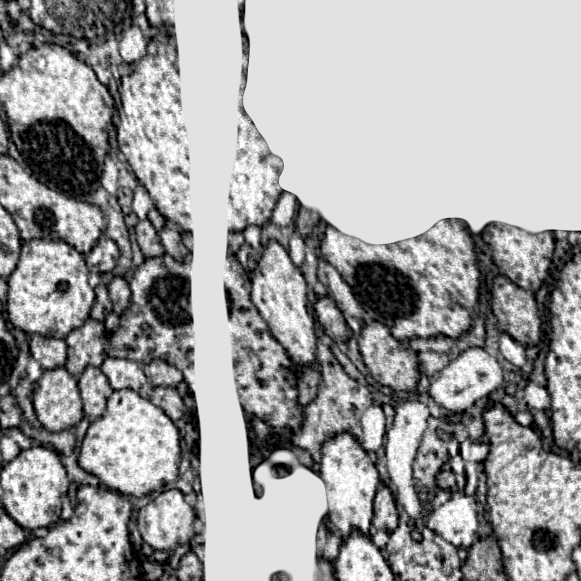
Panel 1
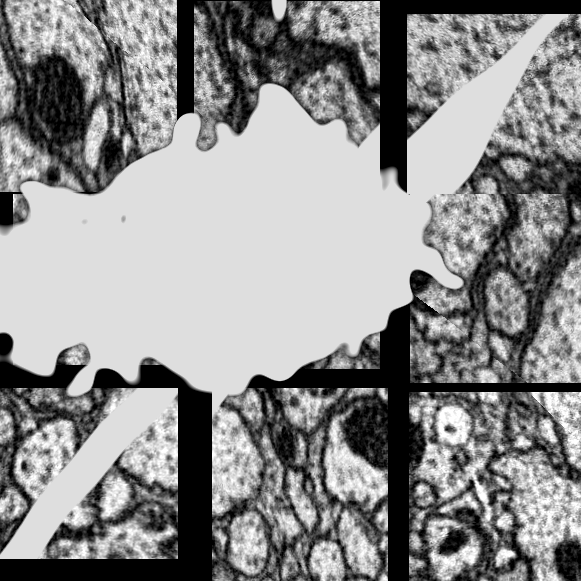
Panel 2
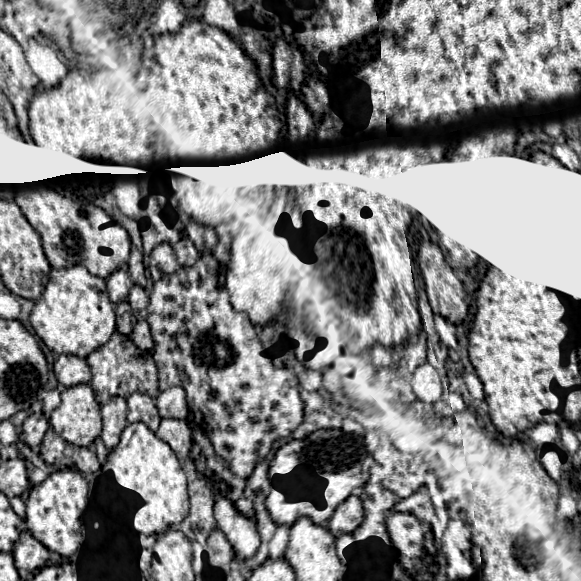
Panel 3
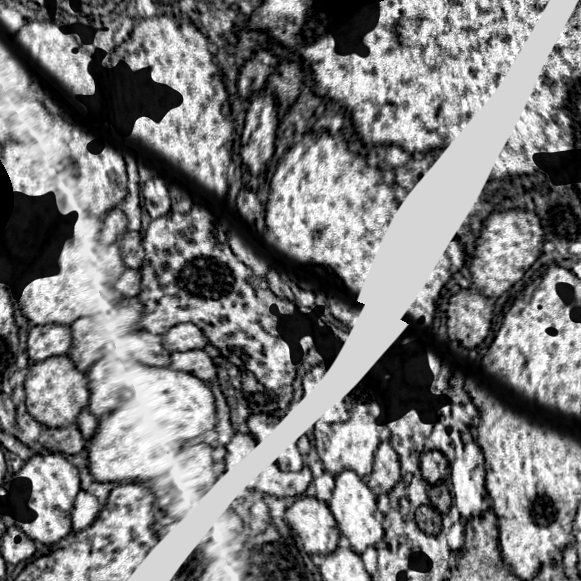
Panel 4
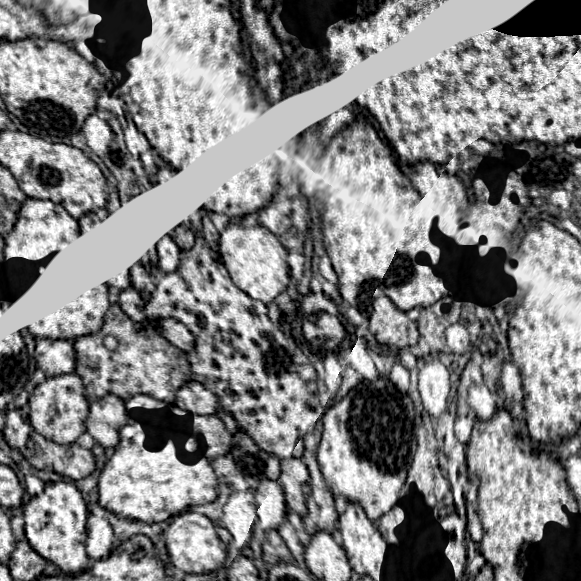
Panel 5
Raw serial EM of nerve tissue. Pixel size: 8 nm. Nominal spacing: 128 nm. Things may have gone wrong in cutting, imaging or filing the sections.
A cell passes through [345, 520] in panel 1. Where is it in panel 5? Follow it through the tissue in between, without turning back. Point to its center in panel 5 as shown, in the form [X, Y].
[371, 446]

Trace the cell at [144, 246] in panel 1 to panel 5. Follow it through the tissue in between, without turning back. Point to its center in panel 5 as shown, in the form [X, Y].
[168, 252]

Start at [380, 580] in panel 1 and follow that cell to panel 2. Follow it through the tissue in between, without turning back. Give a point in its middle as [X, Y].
[357, 535]

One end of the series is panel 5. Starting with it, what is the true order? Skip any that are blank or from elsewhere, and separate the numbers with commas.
5, 2, 3, 4, 1

